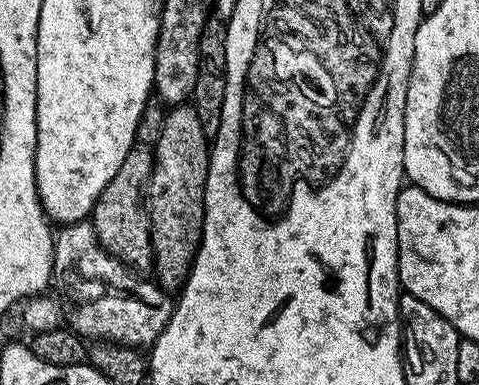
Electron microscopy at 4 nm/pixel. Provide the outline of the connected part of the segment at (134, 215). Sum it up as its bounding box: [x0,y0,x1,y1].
[88,143,154,274]

